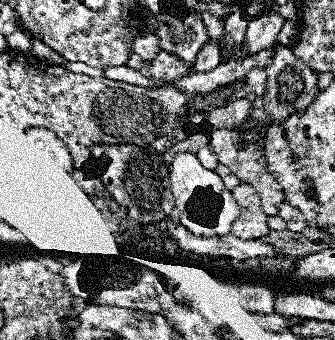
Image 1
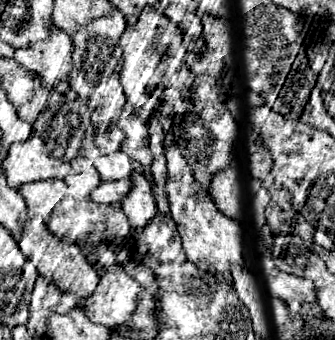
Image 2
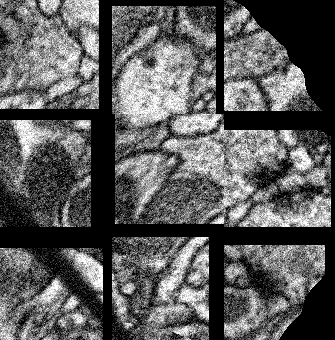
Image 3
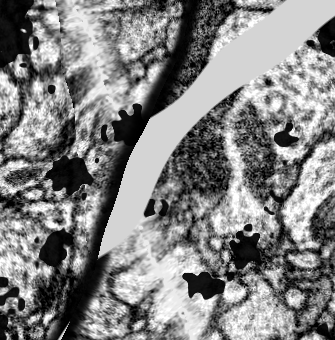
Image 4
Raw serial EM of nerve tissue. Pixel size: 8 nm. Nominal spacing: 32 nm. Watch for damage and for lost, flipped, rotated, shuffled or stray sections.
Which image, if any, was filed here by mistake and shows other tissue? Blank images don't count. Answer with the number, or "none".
2

